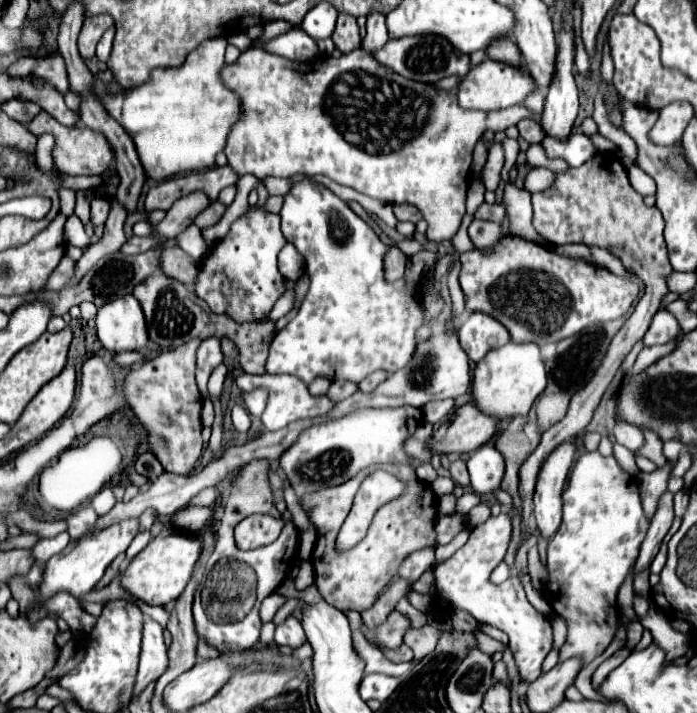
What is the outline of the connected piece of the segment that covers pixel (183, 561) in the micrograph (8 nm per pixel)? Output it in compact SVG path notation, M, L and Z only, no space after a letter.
M183 533L157 535L129 563L129 567L123 571L121 583L133 597L143 599L149 605L171 605L185 591L185 585L189 583L189 579L195 571L195 565L199 561L201 549L203 549L203 541L199 537L193 537L193 535L183 535Z

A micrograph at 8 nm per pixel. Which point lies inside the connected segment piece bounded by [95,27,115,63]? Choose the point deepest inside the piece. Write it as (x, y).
(104, 48)

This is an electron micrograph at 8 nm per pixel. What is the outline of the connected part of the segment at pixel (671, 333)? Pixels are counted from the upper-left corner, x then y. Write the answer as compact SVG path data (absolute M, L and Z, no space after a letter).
M659 309L651 321L649 331L643 337L643 345L651 347L655 343L667 343L679 333L679 321L667 309Z

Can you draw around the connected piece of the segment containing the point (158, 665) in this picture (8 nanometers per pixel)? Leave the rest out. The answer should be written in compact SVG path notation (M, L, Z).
M147 617L143 621L143 647L135 693L139 693L143 685L157 681L165 673L165 669L167 669L167 645L163 643L163 627L151 617Z

